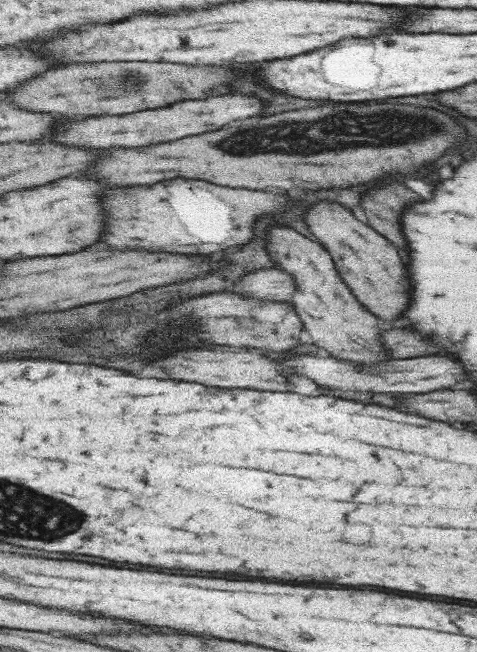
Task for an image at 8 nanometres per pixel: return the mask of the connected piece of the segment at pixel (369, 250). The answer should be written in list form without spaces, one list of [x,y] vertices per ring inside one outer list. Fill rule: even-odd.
[[[322,199],[307,206],[305,220],[310,226],[310,232],[335,258],[339,272],[343,274],[351,290],[355,290],[355,296],[381,318],[389,322],[397,322],[403,310],[409,306],[411,284],[409,284],[401,254],[391,244],[391,240],[375,232],[365,222],[357,220],[349,208],[331,200]]]

